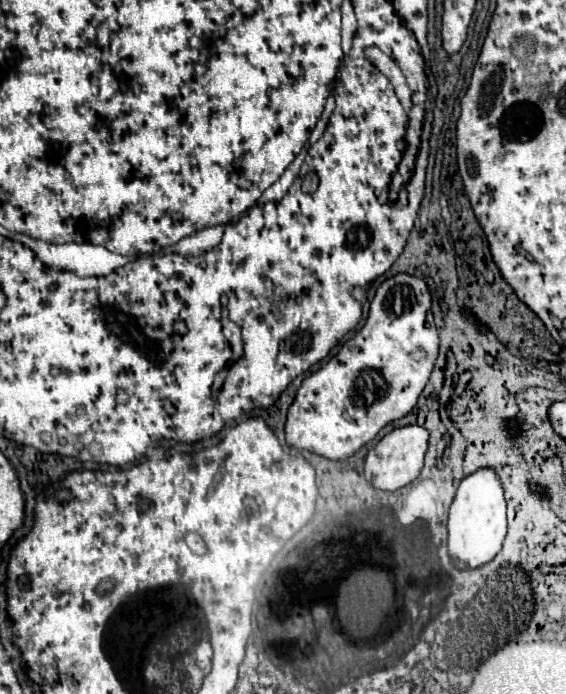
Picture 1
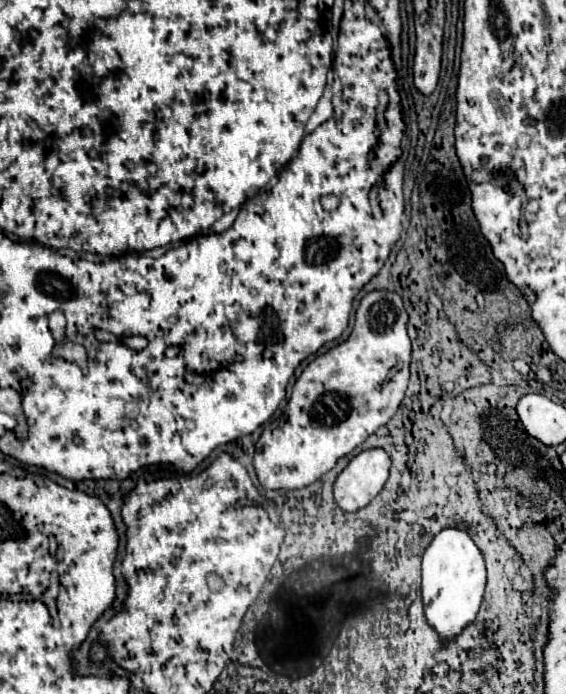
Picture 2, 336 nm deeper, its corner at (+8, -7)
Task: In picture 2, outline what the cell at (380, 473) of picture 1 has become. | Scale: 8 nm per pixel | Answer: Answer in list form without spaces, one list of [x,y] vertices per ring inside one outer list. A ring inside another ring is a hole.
[[[368,449],[352,457],[334,481],[334,501],[344,511],[366,507],[384,487],[390,471],[390,457],[384,449]]]

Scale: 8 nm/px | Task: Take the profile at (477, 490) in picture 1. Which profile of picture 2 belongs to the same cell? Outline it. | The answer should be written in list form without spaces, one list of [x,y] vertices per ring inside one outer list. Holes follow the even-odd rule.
[[[454,527],[440,531],[422,555],[422,601],[426,621],[440,635],[442,643],[456,639],[476,619],[484,585],[484,557],[468,533]]]

